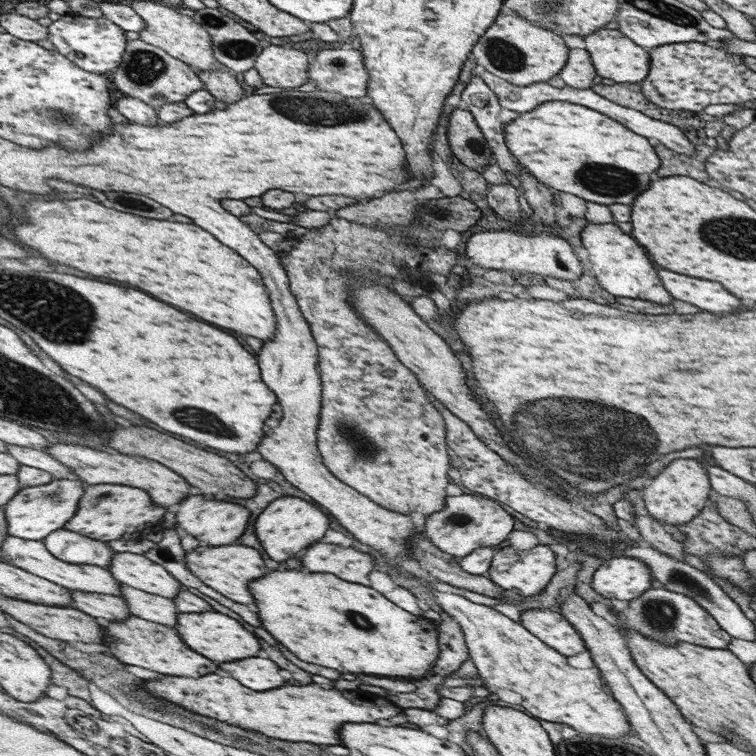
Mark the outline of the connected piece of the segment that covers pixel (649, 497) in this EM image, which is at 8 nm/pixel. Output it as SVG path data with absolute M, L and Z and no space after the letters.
M678 458L672 460L658 476L652 478L652 483L643 489L645 507L650 516L660 524L664 521L678 526L690 522L704 508L712 488L707 470L698 459Z

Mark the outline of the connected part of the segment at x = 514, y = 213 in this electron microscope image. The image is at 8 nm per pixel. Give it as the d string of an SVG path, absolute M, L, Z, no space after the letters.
M511 183L492 184L487 192L490 208L504 220L518 224L521 220L521 209L518 203L516 188Z

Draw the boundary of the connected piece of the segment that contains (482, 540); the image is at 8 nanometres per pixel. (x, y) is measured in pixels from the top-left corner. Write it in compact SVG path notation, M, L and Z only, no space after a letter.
M482 494L449 496L446 502L444 510L427 515L424 535L436 547L453 557L466 556L477 548L494 547L506 540L514 530L514 517L502 509L498 502Z

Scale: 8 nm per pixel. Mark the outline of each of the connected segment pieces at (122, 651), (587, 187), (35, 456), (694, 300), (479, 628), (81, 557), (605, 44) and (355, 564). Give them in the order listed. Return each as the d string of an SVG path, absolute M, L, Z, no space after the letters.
M136 615L125 618L123 621L100 620L100 623L103 628L102 646L107 646L108 654L115 656L123 664L140 666L164 675L194 676L194 678L216 672L218 668L216 662L192 652L176 628L144 620Z
M546 102L532 112L520 114L514 122L506 126L506 146L516 156L516 160L524 164L530 174L534 174L540 182L556 188L556 191L569 192L585 201L604 206L610 206L614 202L632 204L634 196L648 188L650 174L661 167L661 160L648 140L630 132L626 126L610 120L600 112L566 102Z
M7 444L7 453L20 464L49 472L51 475L54 474L57 479L76 480L74 473L70 472L69 466L58 462L44 449Z
M658 270L658 278L664 288L676 298L688 304L694 304L708 312L732 312L740 306L740 300L732 296L722 284L710 280L698 280L690 276L682 276L670 270Z
M433 592L435 601L441 606L441 611L449 614L462 629L468 647L470 659L478 669L478 675L483 680L483 686L491 693L504 688L518 692L523 697L521 705L535 719L559 722L577 730L580 734L598 734L610 738L623 739L624 734L632 730L621 704L608 691L597 667L579 669L566 661L567 656L560 654L550 645L534 636L525 626L514 622L496 607L474 603L461 595L453 593Z
M65 528L58 529L43 540L55 557L68 564L84 564L109 568L117 554L105 541L82 536Z
M598 29L585 36L585 49L591 56L597 74L615 83L641 83L650 70L649 50L638 46L633 40L624 36L618 29Z
M314 542L312 548L304 552L302 564L310 572L330 572L342 580L350 580L350 582L366 584L366 586L370 586L368 575L375 569L374 559L369 554L364 554L352 547L342 548L342 546L334 546L334 544L326 544L326 542Z

